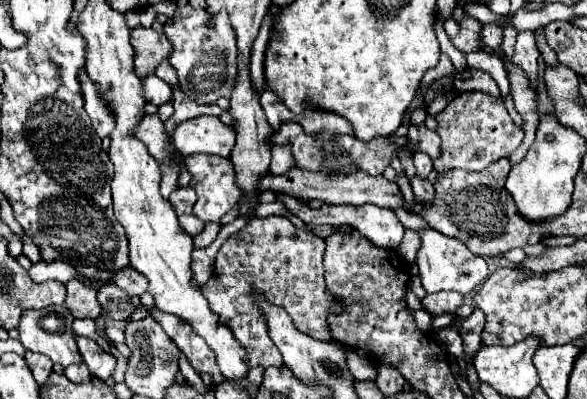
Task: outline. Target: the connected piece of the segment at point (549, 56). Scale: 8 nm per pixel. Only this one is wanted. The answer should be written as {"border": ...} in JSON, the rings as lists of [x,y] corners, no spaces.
{"border":[[[538,28],[534,32],[534,38],[536,38],[536,46],[540,51],[544,62],[547,66],[557,66],[556,53],[546,44],[546,38],[544,38],[544,28]]]}

